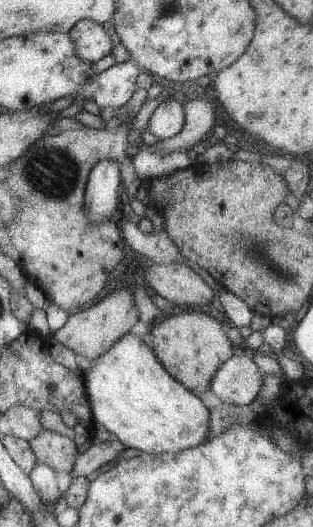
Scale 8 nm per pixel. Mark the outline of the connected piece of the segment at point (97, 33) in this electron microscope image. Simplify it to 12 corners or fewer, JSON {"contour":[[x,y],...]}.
{"contour":[[80,19],[70,31],[76,54],[93,63],[111,54],[100,23]]}

